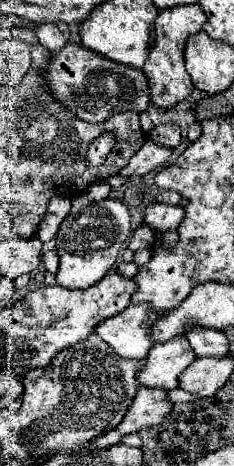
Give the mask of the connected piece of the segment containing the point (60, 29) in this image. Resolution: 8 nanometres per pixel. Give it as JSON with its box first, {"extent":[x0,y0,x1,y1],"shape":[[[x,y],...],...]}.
{"extent":[35,22,69,52],"shape":[[[63,22],[39,24],[35,28],[35,34],[39,38],[39,44],[49,52],[57,52],[69,42],[69,26]]]}

